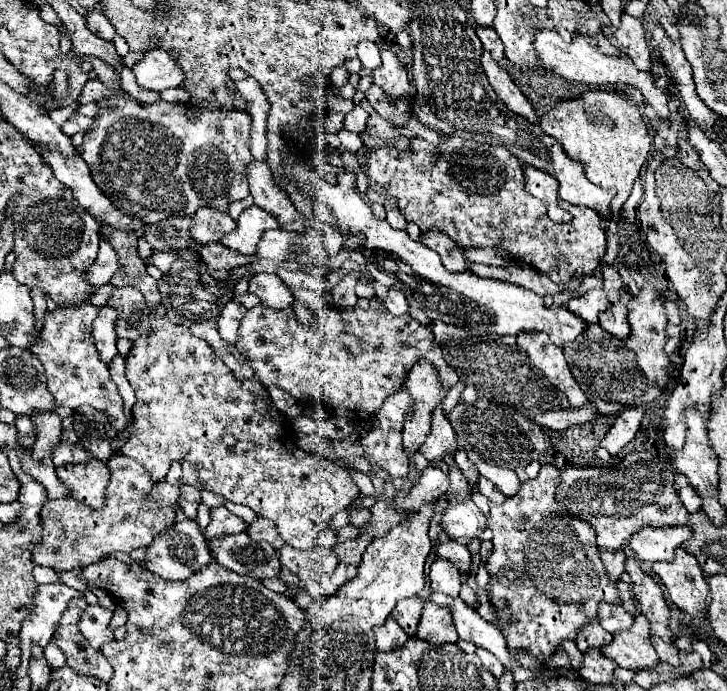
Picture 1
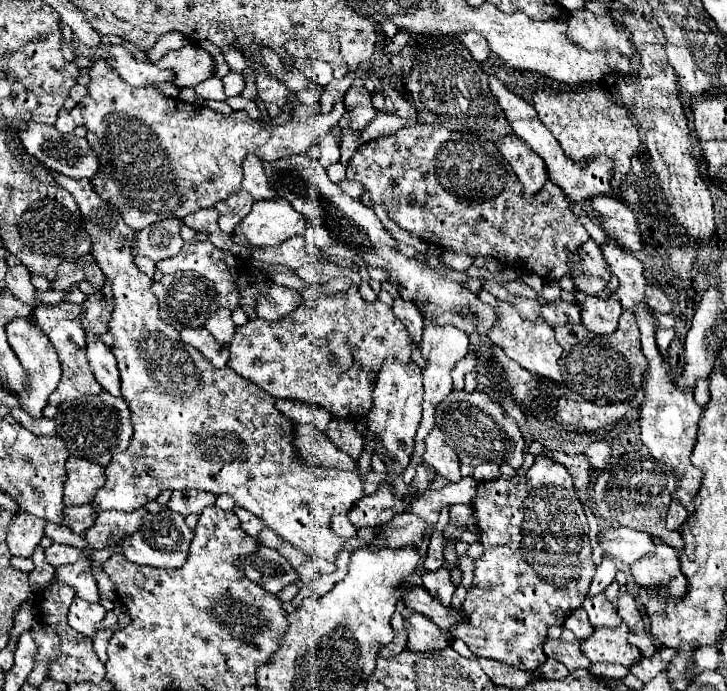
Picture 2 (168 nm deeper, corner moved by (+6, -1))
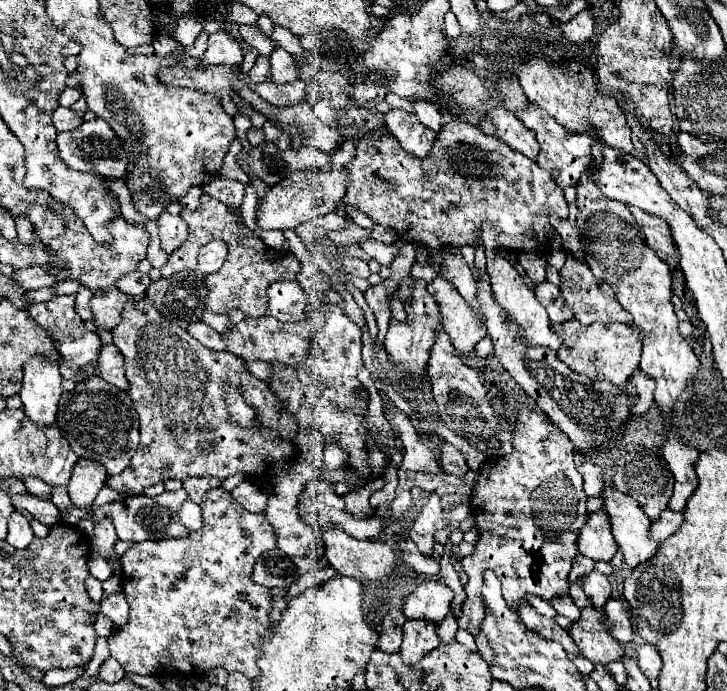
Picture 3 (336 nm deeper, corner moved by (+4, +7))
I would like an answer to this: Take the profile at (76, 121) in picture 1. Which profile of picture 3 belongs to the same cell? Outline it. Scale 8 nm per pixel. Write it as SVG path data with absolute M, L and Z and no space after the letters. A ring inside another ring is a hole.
M57 108L53 112L53 124L59 132L67 132L67 130L75 130L77 126L81 126L81 118L71 110L71 108Z

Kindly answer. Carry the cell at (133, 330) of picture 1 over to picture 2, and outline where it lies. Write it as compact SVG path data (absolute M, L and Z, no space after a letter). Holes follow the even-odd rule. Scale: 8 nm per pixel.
M87 296L87 300L81 304L81 324L85 330L91 330L93 334L103 334L109 330L109 318L113 304L111 300L99 300L99 296Z

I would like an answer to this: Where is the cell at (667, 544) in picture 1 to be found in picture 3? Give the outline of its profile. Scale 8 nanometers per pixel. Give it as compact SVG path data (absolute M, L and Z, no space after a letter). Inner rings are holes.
M603 510L589 512L585 526L579 530L577 538L579 554L585 558L591 558L595 562L603 560L609 562L617 552L617 542L611 534L611 522L609 516Z

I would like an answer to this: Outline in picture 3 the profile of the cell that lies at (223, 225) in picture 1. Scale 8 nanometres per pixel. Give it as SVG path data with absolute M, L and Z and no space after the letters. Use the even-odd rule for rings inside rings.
M193 186L183 198L181 198L181 206L187 208L187 210L195 210L199 204L201 204L201 194L203 190L199 186Z

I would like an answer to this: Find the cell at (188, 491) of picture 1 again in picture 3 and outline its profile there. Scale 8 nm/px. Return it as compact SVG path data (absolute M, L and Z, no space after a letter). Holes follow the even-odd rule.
M201 476L201 478L187 478L183 482L183 488L189 492L189 498L195 502L195 504L201 504L205 500L205 494L211 490L211 488L217 488L221 486L221 480L213 478L213 476Z

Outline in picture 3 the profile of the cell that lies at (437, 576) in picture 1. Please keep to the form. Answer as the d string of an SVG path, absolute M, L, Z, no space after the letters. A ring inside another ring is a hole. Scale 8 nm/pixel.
M431 576L405 598L403 614L407 620L427 620L441 624L441 620L449 614L451 600L453 592L449 586L441 578Z

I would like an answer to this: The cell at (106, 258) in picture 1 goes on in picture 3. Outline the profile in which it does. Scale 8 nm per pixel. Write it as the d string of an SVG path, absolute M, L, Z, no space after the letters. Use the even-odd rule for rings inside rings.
M33 266L33 268L25 268L25 270L15 270L11 274L13 282L17 282L17 286L21 286L23 290L37 290L43 286L53 286L55 282L59 282L55 276L45 274L43 268Z

